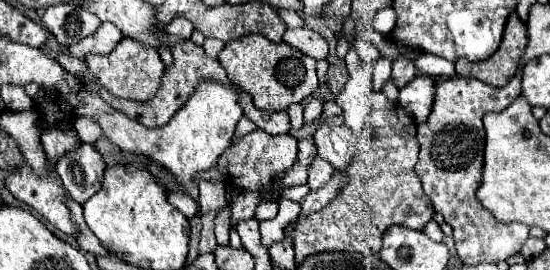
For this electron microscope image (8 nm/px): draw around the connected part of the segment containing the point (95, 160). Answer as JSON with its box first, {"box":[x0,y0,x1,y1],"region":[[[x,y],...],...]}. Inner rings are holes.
{"box":[56,143,106,203],"region":[[[88,143],[66,153],[56,165],[56,173],[76,203],[86,203],[102,189],[104,169],[106,165],[102,155]]]}

